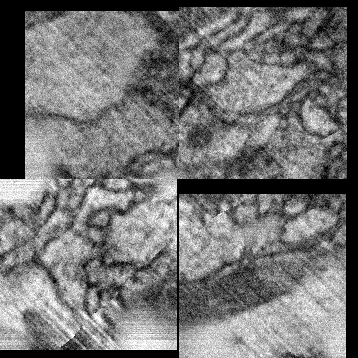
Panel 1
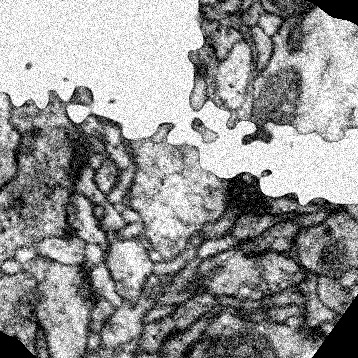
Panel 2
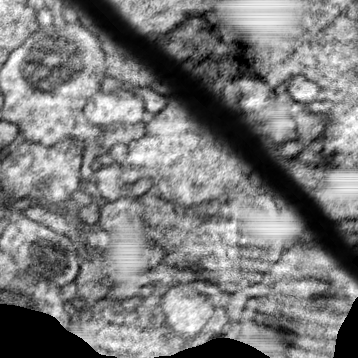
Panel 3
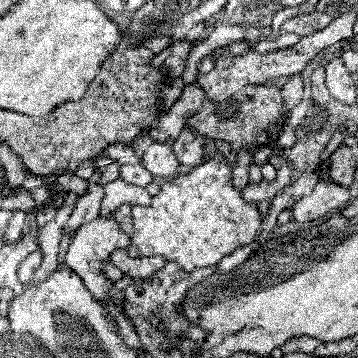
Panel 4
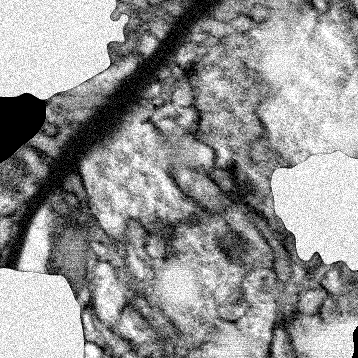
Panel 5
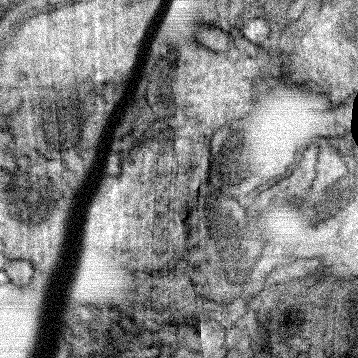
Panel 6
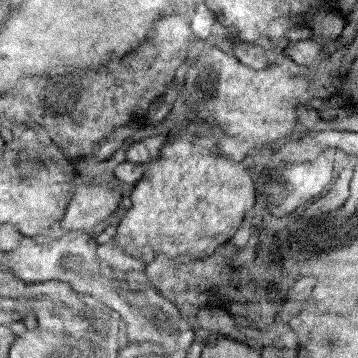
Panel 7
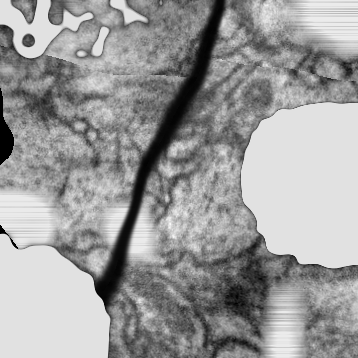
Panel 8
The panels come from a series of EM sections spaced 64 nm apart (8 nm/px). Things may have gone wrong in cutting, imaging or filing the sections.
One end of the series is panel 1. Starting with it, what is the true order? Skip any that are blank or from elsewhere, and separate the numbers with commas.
1, 4, 5, 2, 8, 7, 6, 3

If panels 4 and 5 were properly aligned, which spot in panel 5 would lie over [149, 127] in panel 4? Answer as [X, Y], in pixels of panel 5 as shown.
[242, 194]

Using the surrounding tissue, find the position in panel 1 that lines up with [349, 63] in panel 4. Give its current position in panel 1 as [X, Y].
[327, 97]

